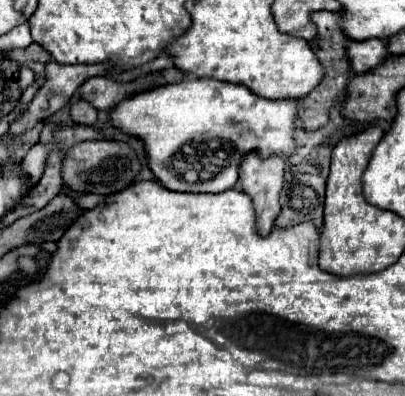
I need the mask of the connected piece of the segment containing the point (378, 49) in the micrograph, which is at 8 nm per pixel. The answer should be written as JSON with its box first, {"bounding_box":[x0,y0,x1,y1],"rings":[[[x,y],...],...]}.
{"bounding_box":[349,40,387,74],"rings":[[[349,40],[349,60],[353,60],[353,72],[363,74],[379,66],[387,58],[387,46],[383,40]]]}

